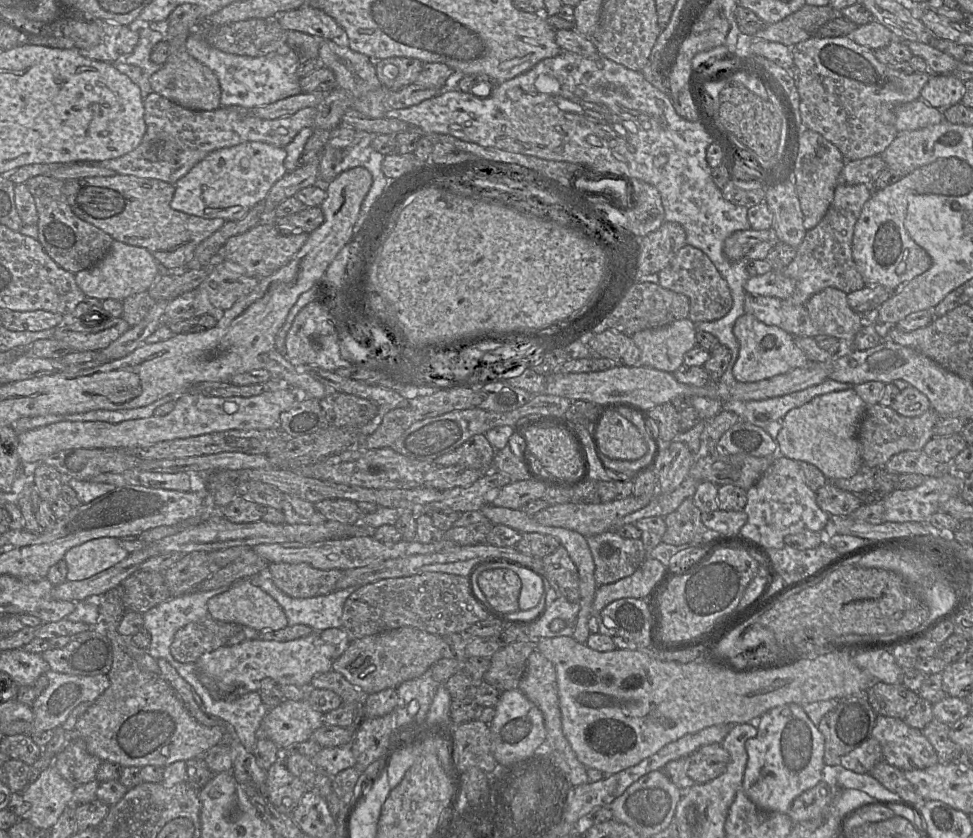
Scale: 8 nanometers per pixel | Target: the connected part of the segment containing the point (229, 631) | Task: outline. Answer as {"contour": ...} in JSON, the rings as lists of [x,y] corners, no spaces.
{"contour":[[[210,615],[191,622],[175,635],[170,652],[181,663],[195,663],[204,653],[225,646],[243,628],[239,624],[222,622]]]}

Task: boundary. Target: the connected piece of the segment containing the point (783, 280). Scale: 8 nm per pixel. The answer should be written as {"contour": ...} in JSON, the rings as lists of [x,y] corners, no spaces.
{"contour":[[[771,270],[763,275],[750,276],[744,288],[747,294],[788,299],[794,292],[795,283],[782,271]]]}

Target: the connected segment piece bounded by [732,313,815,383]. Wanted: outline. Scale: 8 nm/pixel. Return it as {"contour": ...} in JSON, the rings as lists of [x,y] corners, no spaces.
{"contour":[[[744,313],[737,318],[733,333],[739,343],[739,353],[732,373],[737,382],[758,382],[809,366],[811,362],[794,343],[794,336],[777,326],[769,326],[755,316]]]}

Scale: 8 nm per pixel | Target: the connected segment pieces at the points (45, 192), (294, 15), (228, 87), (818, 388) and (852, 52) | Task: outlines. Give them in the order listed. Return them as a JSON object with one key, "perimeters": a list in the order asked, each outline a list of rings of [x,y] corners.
{"perimeters":[[[[39,175],[25,182],[38,213],[38,241],[44,251],[61,268],[76,274],[100,262],[110,250],[114,239],[101,229],[74,214],[63,193],[64,181]]],[[[303,6],[279,14],[276,18],[287,31],[303,32],[321,40],[334,40],[349,47],[348,36],[343,28],[334,18],[318,8]]],[[[198,28],[189,36],[186,49],[190,56],[217,76],[221,88],[221,107],[252,109],[301,93],[300,79],[296,74],[300,57],[293,50],[288,54],[271,53],[260,57],[229,54],[211,47],[203,38],[203,28]]],[[[827,379],[821,384],[810,386],[784,396],[758,401],[727,401],[722,403],[722,410],[738,415],[740,421],[745,421],[767,431],[776,441],[777,426],[784,416],[792,409],[800,407],[813,398],[850,389],[848,383]]],[[[811,36],[810,38],[790,47],[792,49],[792,56],[794,67],[789,70],[795,79],[796,87],[800,97],[800,115],[801,123],[804,129],[815,131],[822,135],[825,139],[834,144],[842,153],[846,161],[858,160],[874,155],[881,155],[891,142],[898,135],[898,130],[895,126],[895,107],[904,103],[912,102],[920,99],[920,93],[925,84],[928,82],[931,75],[930,72],[906,74],[898,71],[892,67],[879,62],[874,56],[873,50],[869,47],[859,45],[851,40],[848,36],[842,37],[819,37]]]]}

